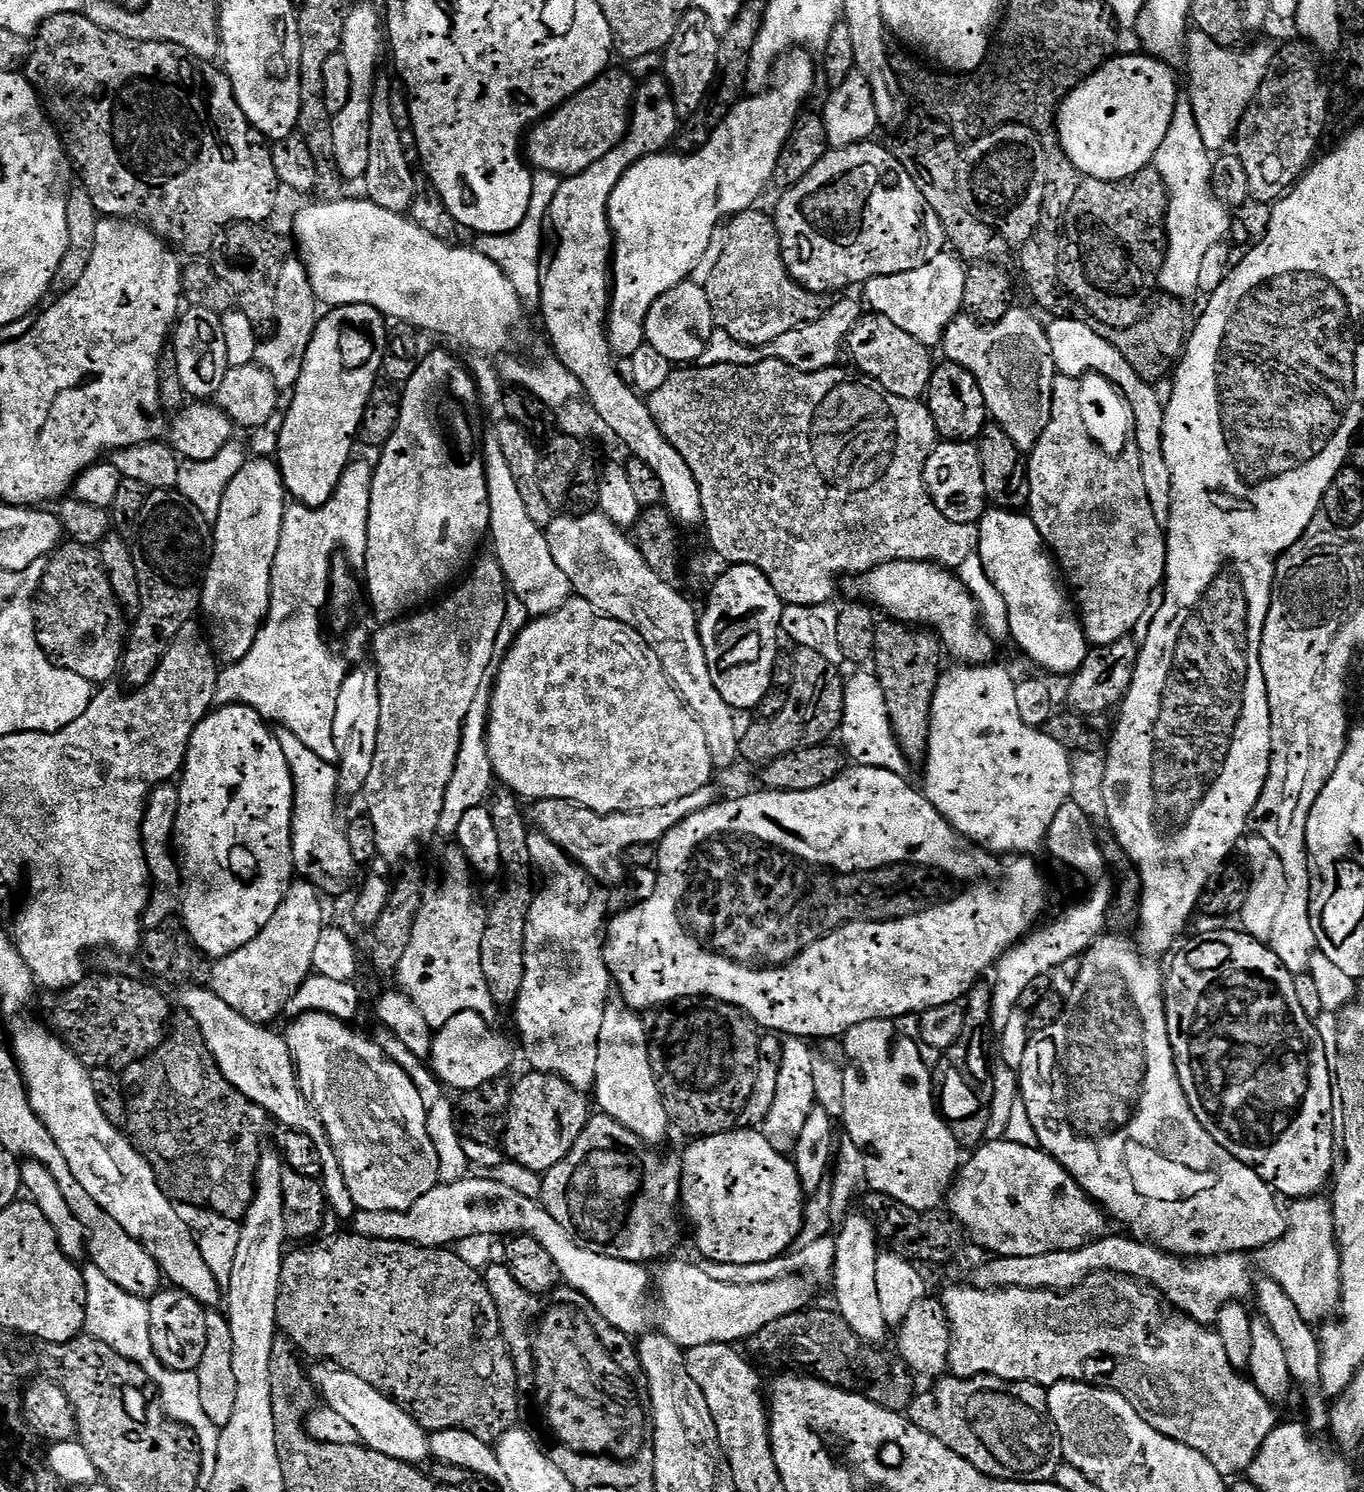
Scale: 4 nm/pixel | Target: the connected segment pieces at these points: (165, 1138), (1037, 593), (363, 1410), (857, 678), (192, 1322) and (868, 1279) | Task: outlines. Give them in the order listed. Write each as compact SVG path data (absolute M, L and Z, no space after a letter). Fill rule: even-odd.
M198 1030L182 1033L176 1044L161 1044L158 1054L143 1056L123 1069L122 1075L124 1093L128 1095L126 1135L156 1172L160 1189L176 1204L205 1208L243 1221L256 1196L256 1171L266 1151L264 1139L268 1136L270 1117L264 1108L257 1104L250 1108L242 1098L240 1102L236 1098L230 1100L230 1086L218 1086L218 1076L224 1075ZM210 1098L228 1100L224 1106L234 1102L234 1108L230 1108L234 1114L226 1112L222 1104L212 1108L212 1102L206 1102ZM238 1104L240 1108L236 1108ZM240 1162L244 1162L244 1168L240 1168Z
M989 510L978 527L978 559L1004 599L1007 635L1012 635L1013 642L1046 671L1071 677L1082 666L1090 645L1073 597L1038 526L1034 526L1031 515L1020 510Z
M316 1362L313 1365L310 1375L323 1403L338 1410L338 1414L342 1414L342 1418L346 1418L346 1422L350 1422L350 1426L358 1430L361 1441L367 1447L382 1454L390 1454L390 1458L398 1458L407 1464L419 1465L420 1460L429 1459L429 1433L420 1428L416 1419L398 1407L389 1396L384 1396L378 1390L374 1390L370 1382L362 1382L362 1378L337 1368L335 1364Z
M856 670L853 671L856 673L852 677L847 677L844 686L844 713L838 733L839 743L853 765L862 768L881 768L904 776L910 765L896 741L896 732L892 729L888 717L882 686L871 671L864 671L868 670Z
M175 1286L165 1287L151 1297L150 1310L150 1342L154 1346L154 1354L175 1372L195 1372L202 1362L202 1354L206 1354L206 1318L208 1312L205 1305L200 1304L190 1294Z
M849 1214L835 1233L836 1258L830 1272L836 1275L836 1304L839 1316L868 1344L883 1345L890 1332L890 1325L882 1315L882 1305L878 1298L878 1281L874 1278L876 1269L876 1228L864 1216Z

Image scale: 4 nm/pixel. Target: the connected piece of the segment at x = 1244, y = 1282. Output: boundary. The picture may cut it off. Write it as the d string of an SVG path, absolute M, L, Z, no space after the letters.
M1105 1234L1093 1244L1082 1246L1073 1252L1051 1252L1030 1258L998 1256L988 1261L976 1272L975 1287L987 1288L1050 1288L1062 1292L1076 1288L1093 1272L1117 1272L1133 1276L1160 1291L1169 1305L1175 1306L1183 1315L1205 1326L1213 1325L1221 1307L1225 1304L1242 1302L1251 1297L1254 1290L1254 1276L1239 1252L1224 1255L1193 1257L1191 1262L1179 1256L1172 1256L1160 1248L1131 1235L1112 1236Z

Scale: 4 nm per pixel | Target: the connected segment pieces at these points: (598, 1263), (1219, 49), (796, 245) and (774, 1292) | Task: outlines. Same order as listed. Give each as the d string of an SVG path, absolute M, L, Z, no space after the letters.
M471 1175L465 1179L437 1184L430 1194L422 1194L422 1198L404 1212L357 1211L350 1221L351 1231L357 1236L410 1242L421 1244L424 1248L455 1246L471 1236L529 1236L534 1238L534 1242L546 1246L558 1266L561 1281L582 1293L596 1307L598 1314L610 1322L610 1326L625 1332L630 1338L639 1337L645 1331L643 1328L648 1324L649 1270L645 1265L606 1258L606 1254L594 1254L594 1250L585 1248L566 1229L558 1226L543 1204L510 1190L501 1182Z
M1198 30L1191 31L1186 38L1184 52L1188 56L1188 103L1203 145L1210 154L1223 151L1223 147L1233 141L1245 110L1249 108L1258 86L1269 70L1275 47L1258 44L1254 50L1240 53L1236 50L1238 49L1214 42L1208 34L1202 34Z
M876 143L829 150L802 182L779 193L774 219L780 253L788 273L812 292L833 294L851 284L863 286L870 278L918 270L918 266L926 266L930 258L938 258L945 251L946 241L938 214L930 210L930 202L922 198L922 190L918 190L912 174L900 165L895 151L888 149L887 152Z
M676 1260L660 1272L656 1288L660 1291L660 1324L663 1335L669 1336L682 1349L711 1344L735 1345L758 1334L762 1326L770 1326L783 1316L803 1312L813 1303L812 1288L804 1278L783 1276L780 1280L731 1284L710 1278L699 1263L683 1264Z

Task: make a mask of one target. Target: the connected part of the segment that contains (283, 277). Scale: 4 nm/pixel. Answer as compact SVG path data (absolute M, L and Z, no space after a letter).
M299 258L285 259L280 265L278 286L274 290L276 326L271 335L257 343L255 358L255 363L264 368L266 374L270 374L270 378L274 378L277 389L292 390L298 382L306 350L310 346L318 321L316 308L318 309L318 301L304 261Z

